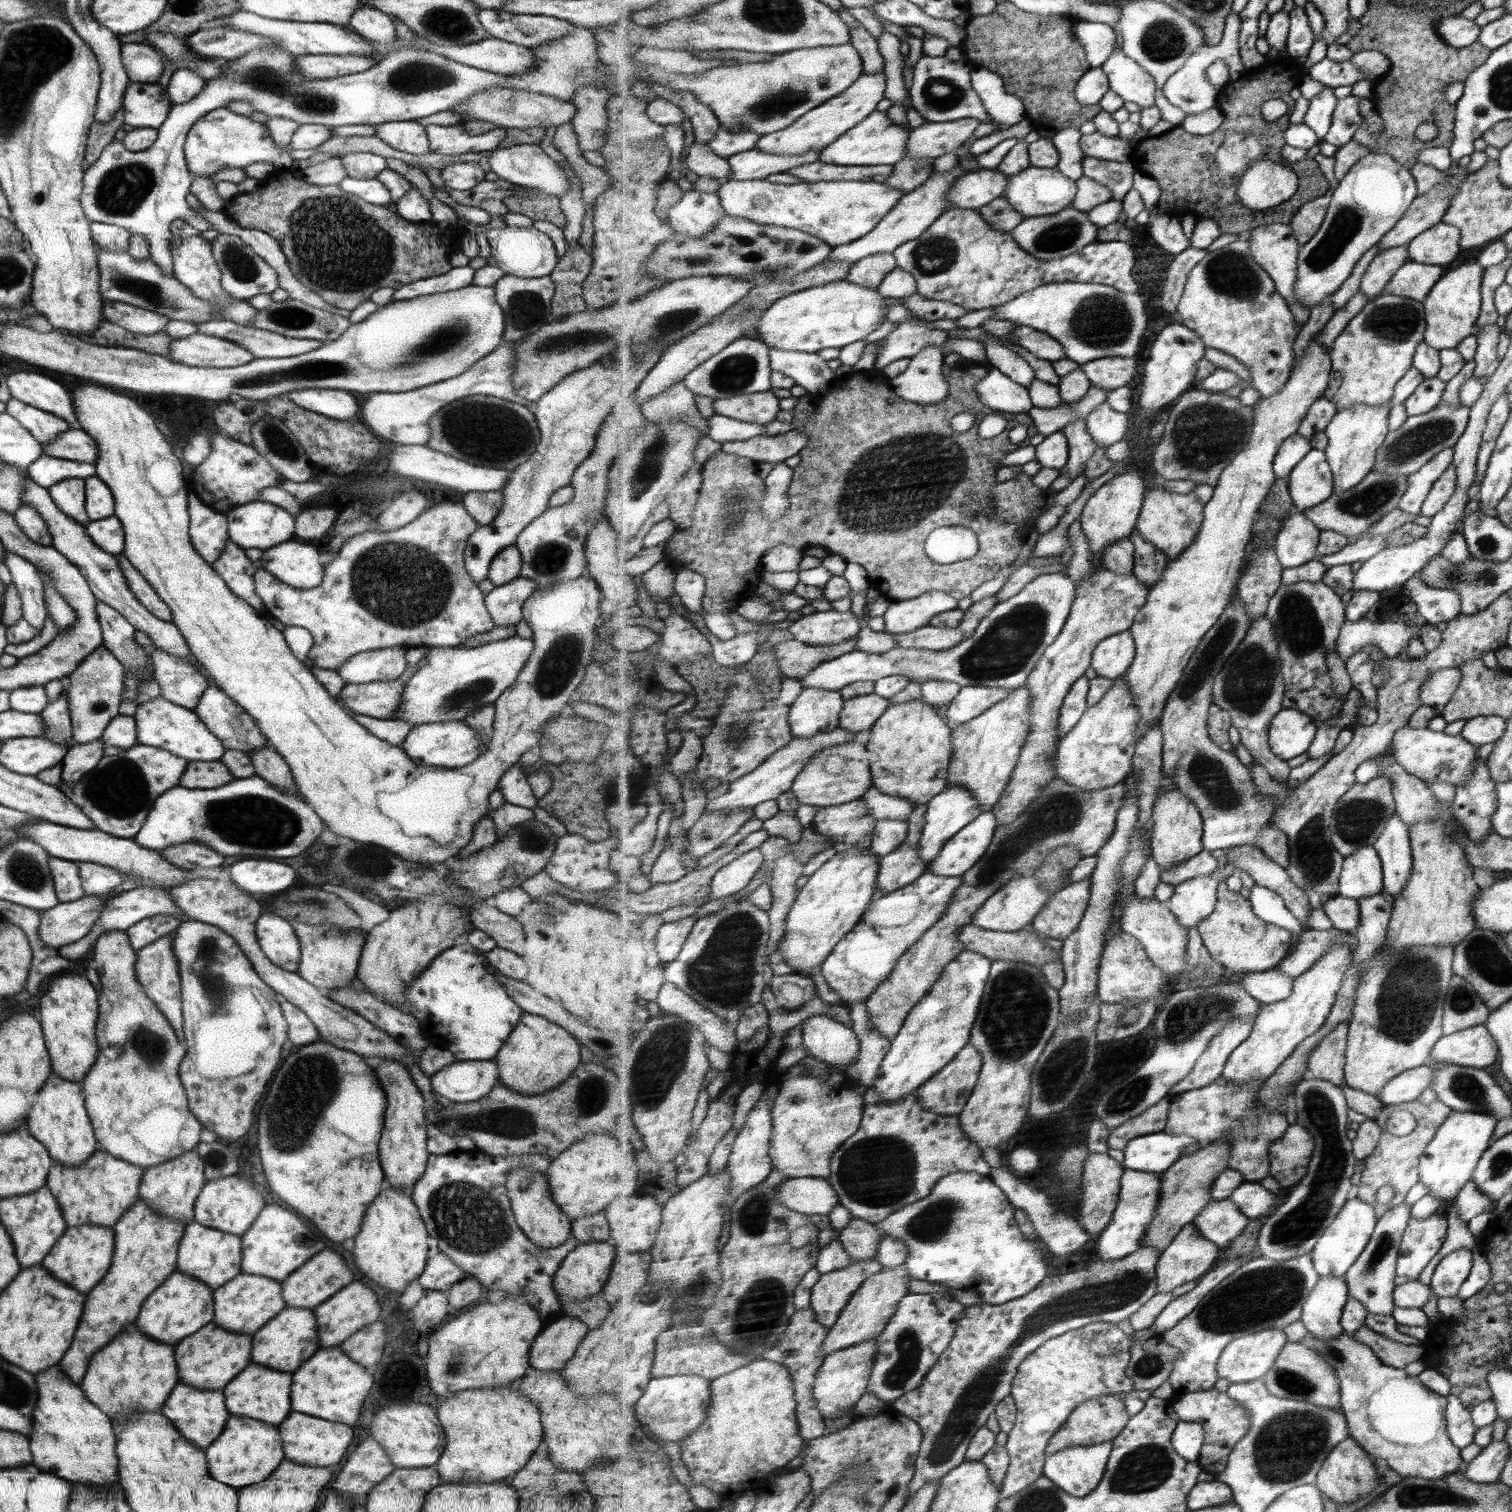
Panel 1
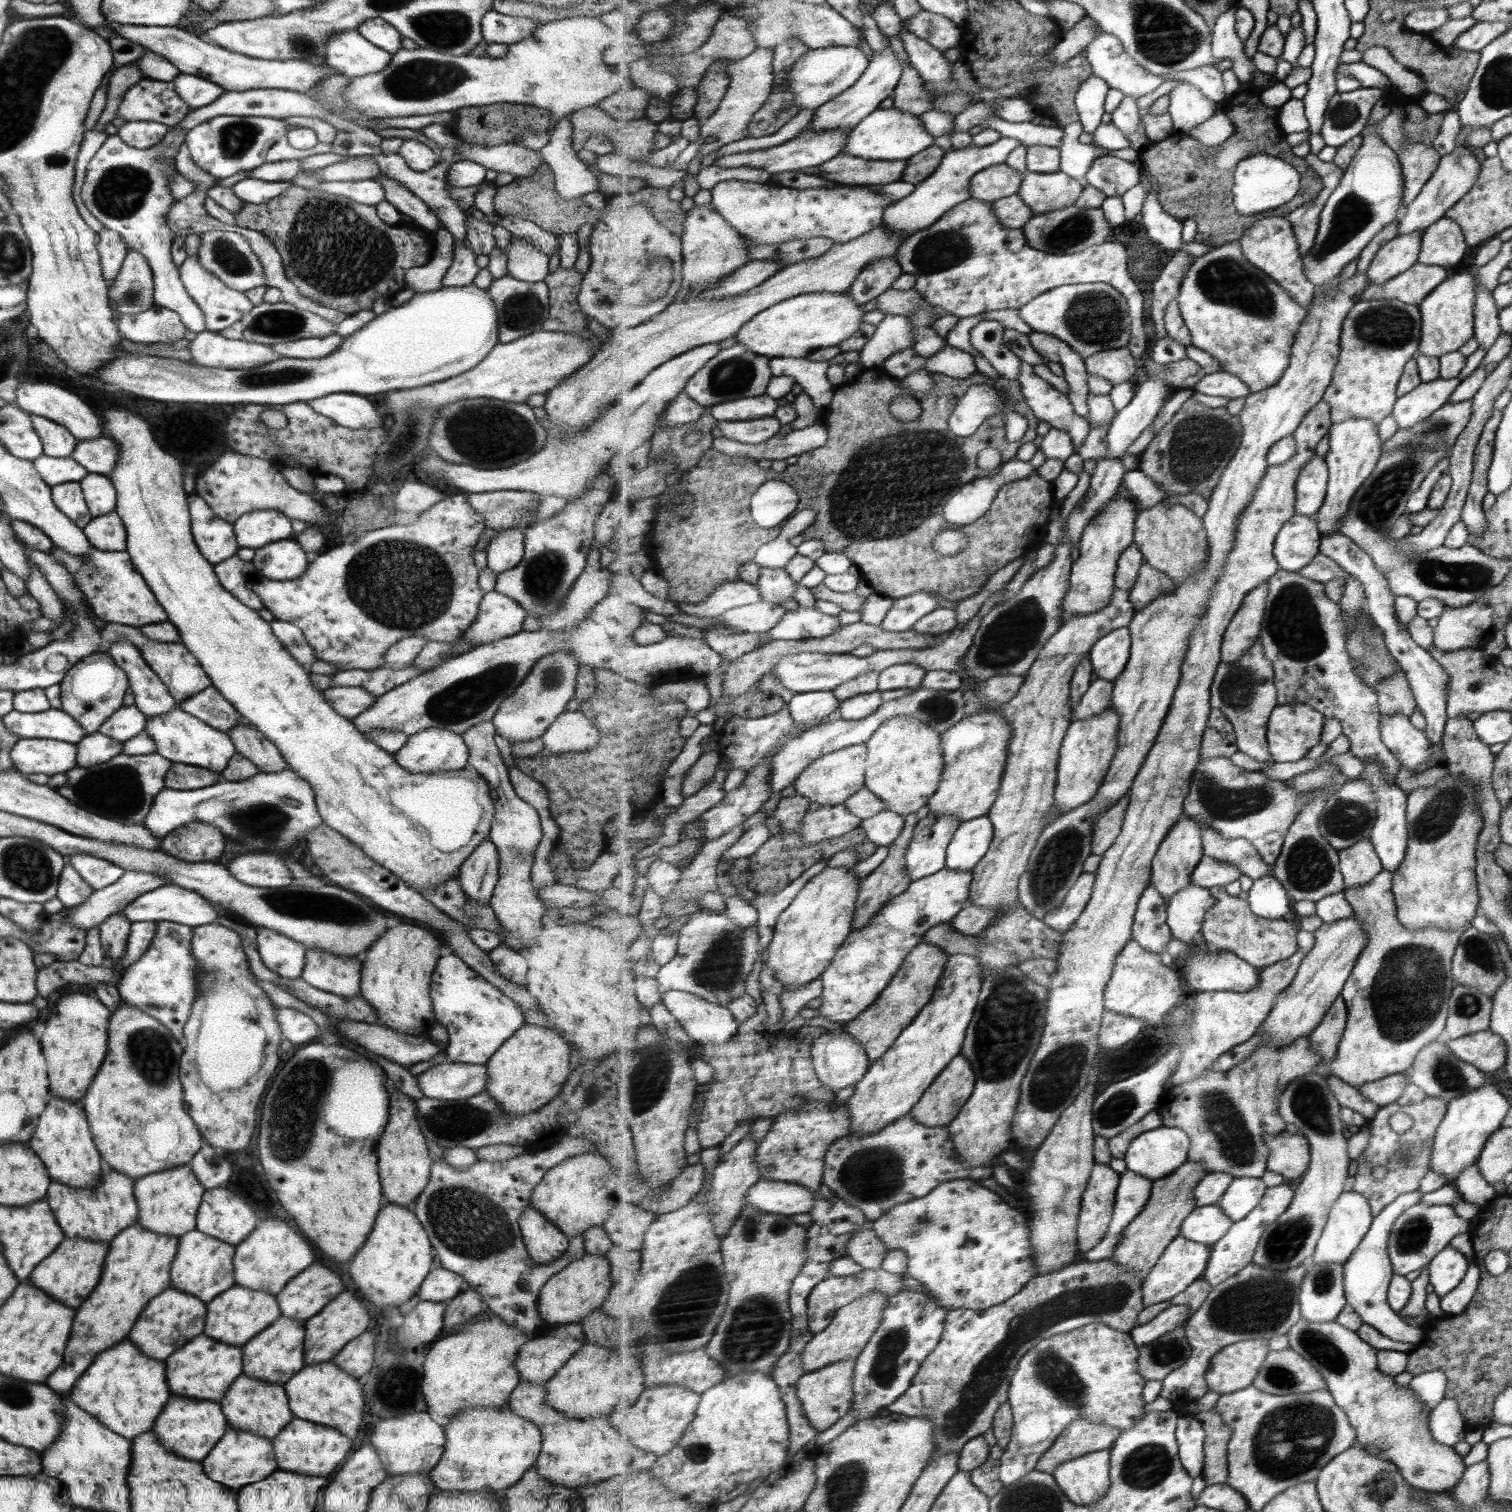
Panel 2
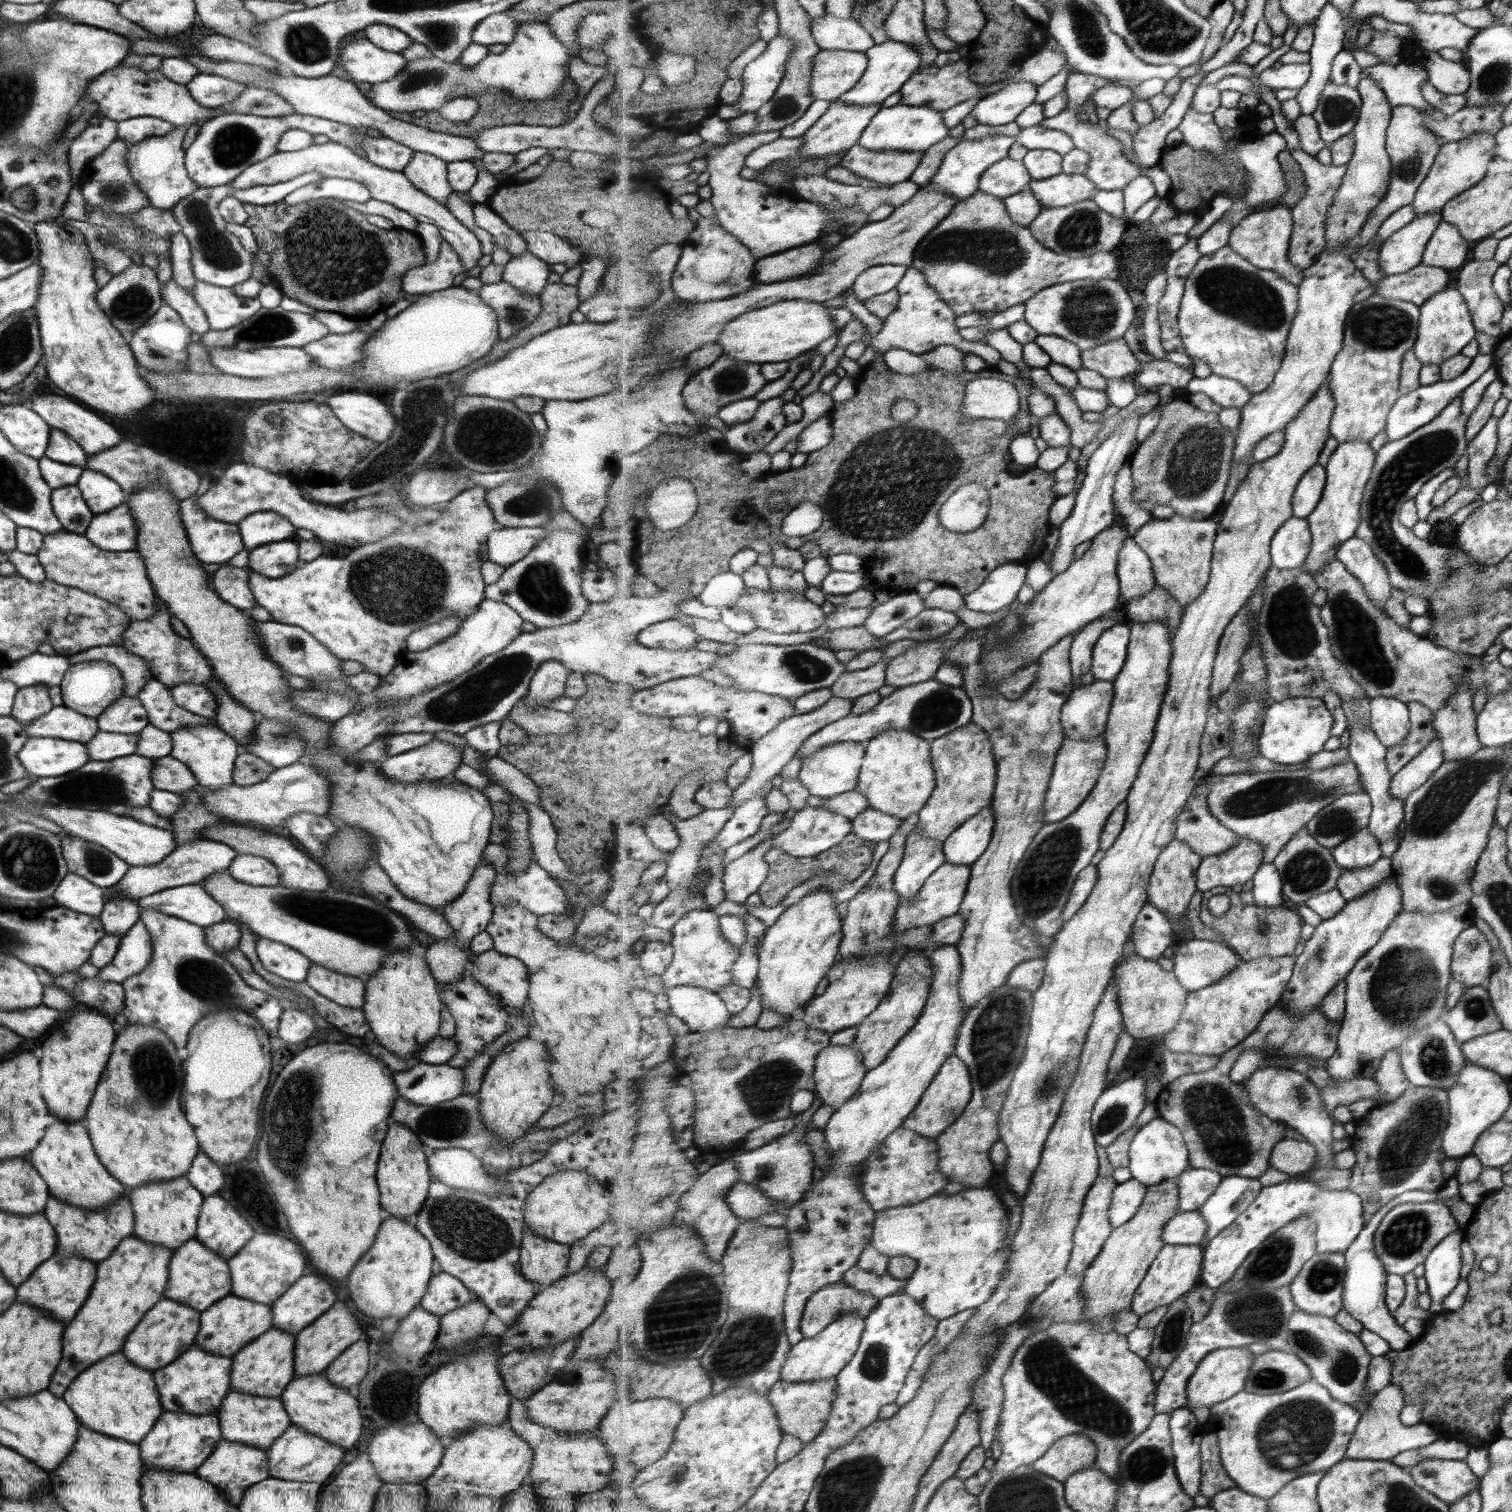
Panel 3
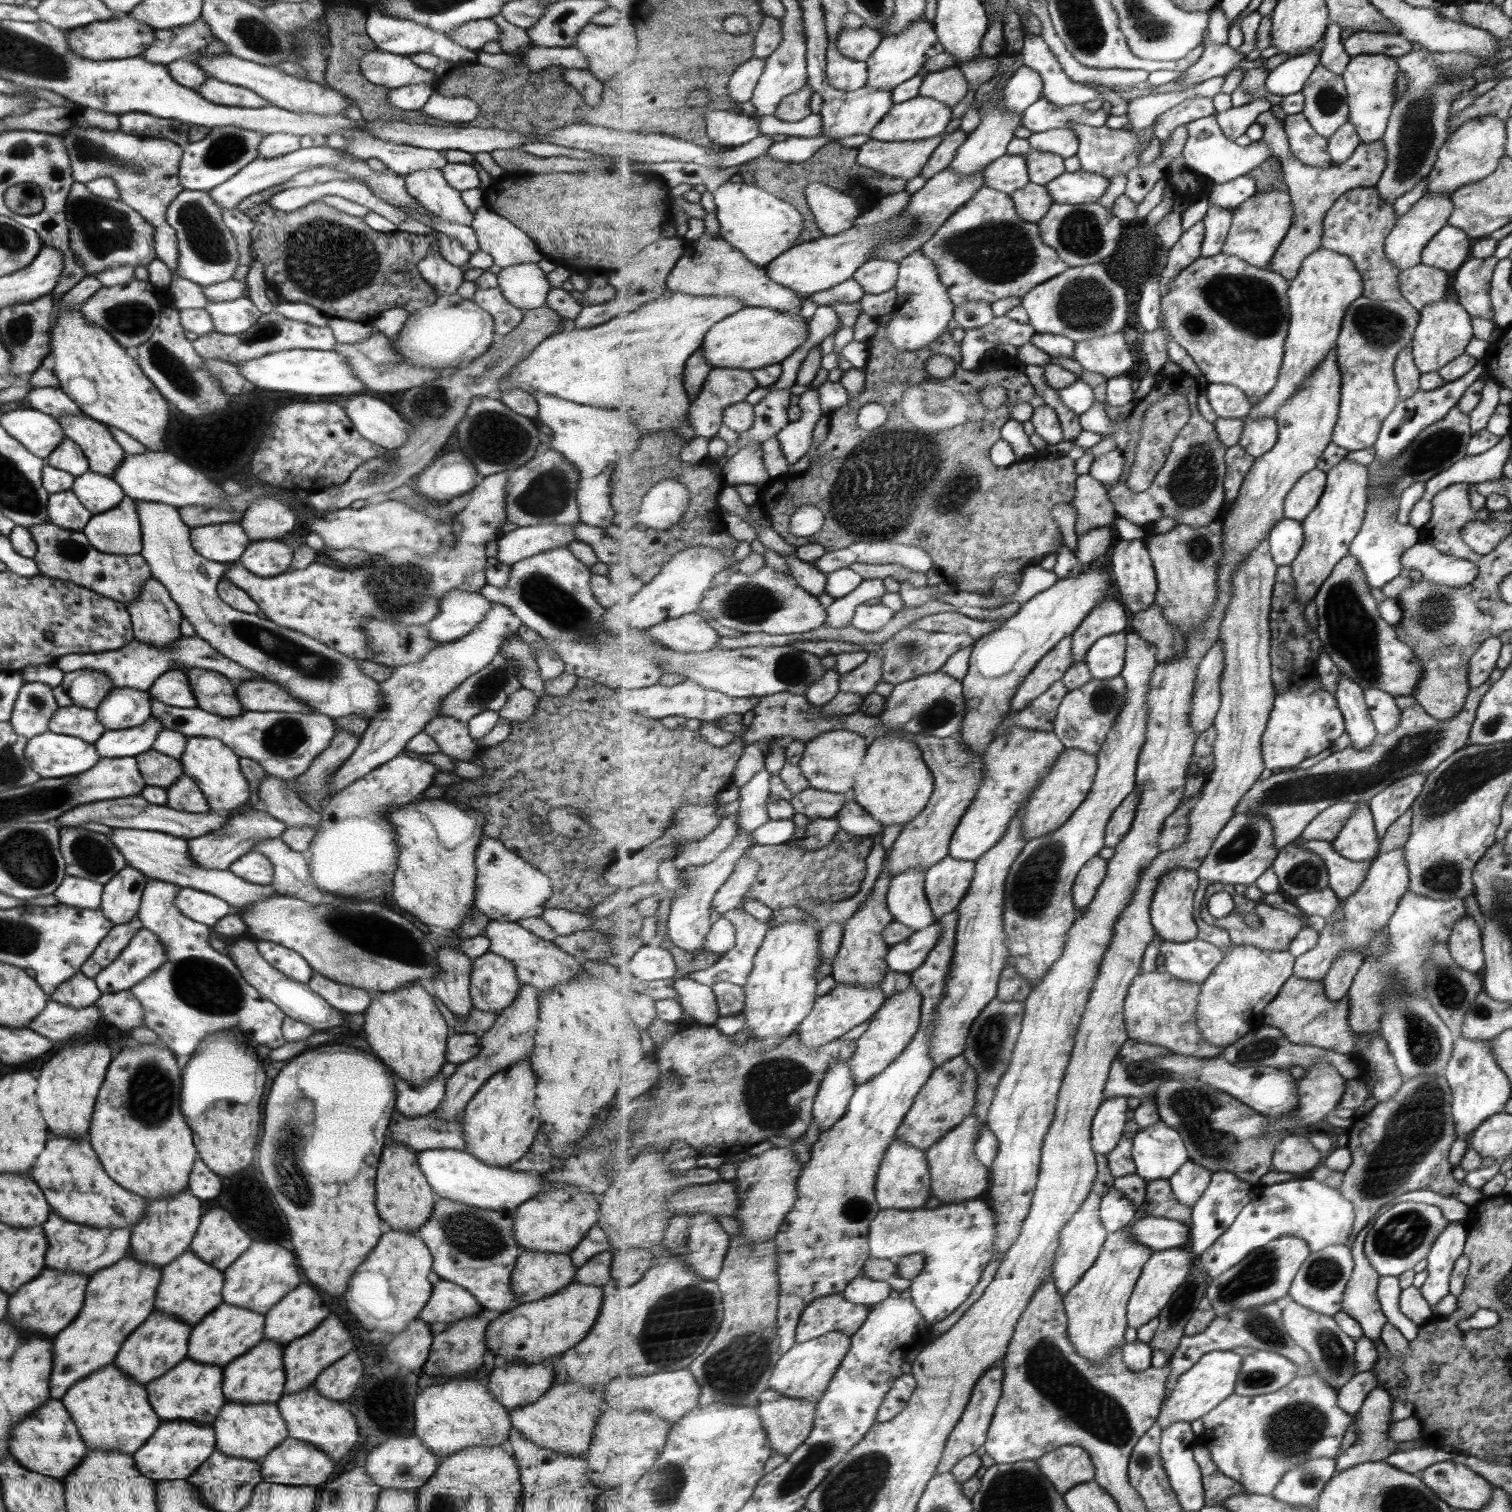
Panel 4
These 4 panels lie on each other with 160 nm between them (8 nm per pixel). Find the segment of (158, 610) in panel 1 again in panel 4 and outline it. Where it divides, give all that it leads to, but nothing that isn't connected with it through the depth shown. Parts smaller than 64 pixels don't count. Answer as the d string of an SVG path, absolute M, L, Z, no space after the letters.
M49 521L28 526L36 551L32 558L39 574L58 581L69 581L77 586L100 594L102 597L128 605L134 601L141 590L141 585L149 578L149 566L140 554L117 556L97 552L81 531L59 528Z

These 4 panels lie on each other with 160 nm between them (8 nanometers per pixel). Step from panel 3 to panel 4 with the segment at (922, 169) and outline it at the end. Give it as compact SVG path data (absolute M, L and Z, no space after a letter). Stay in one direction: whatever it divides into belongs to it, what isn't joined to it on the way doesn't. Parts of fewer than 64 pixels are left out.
M960 128L952 133L945 133L944 141L937 147L936 152L932 154L921 175L929 180L942 170L949 169L960 146L967 140L968 134Z

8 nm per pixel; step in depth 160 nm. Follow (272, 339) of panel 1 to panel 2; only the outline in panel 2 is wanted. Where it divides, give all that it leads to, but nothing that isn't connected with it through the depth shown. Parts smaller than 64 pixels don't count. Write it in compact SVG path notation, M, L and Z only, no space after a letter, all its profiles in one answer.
M333 332L319 338L301 338L297 341L283 342L279 345L267 345L282 357L310 360L323 358L337 350L343 343L343 337Z

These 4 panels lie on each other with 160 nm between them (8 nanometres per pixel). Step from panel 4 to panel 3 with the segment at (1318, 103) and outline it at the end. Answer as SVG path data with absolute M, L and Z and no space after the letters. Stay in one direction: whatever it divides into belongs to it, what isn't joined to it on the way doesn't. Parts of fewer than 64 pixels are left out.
M1329 82L1312 114L1320 125L1320 135L1329 145L1353 132L1362 106L1358 89Z

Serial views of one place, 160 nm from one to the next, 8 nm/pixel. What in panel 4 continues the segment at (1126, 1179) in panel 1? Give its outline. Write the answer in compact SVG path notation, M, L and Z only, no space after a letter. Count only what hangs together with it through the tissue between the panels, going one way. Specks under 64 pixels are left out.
M1116 1186L1103 1196L1100 1217L1105 1228L1110 1231L1125 1229L1139 1215L1139 1210L1132 1200L1126 1197Z

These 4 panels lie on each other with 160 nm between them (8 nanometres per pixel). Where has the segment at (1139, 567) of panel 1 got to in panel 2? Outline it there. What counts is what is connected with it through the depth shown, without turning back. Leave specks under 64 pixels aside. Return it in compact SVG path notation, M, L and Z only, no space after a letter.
M1144 560L1136 585L1130 590L1130 598L1136 610L1141 611L1160 596L1175 590L1176 585L1168 574L1155 569Z

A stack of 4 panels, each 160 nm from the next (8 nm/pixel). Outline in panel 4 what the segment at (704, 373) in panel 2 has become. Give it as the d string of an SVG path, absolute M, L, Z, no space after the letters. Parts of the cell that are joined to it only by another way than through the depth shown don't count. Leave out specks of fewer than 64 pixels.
M715 367L707 376L698 399L692 401L689 420L695 427L697 437L713 439L718 437L719 430L724 424L724 412L731 405L743 402L758 387L758 380L753 376L752 370L743 368Z

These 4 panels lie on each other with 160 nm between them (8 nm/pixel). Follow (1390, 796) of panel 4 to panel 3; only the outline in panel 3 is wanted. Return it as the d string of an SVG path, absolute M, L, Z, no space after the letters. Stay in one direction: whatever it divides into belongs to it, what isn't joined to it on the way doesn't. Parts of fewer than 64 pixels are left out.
M1438 735L1434 736L1425 749L1421 750L1398 774L1393 775L1391 795L1405 802L1419 786L1436 773L1444 762L1443 747Z

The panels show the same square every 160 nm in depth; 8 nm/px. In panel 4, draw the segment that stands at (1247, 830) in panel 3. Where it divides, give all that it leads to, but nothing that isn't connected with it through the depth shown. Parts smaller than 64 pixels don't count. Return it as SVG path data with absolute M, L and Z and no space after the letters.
M1485 681L1469 688L1460 712L1444 721L1434 719L1411 696L1396 698L1401 709L1401 724L1393 732L1378 732L1367 750L1359 750L1351 744L1308 769L1274 771L1268 779L1257 781L1245 794L1235 809L1235 816L1241 813L1267 815L1275 830L1275 845L1281 850L1301 838L1307 826L1335 804L1370 803L1385 788L1413 773L1430 774L1441 762L1467 744L1477 705L1489 685Z

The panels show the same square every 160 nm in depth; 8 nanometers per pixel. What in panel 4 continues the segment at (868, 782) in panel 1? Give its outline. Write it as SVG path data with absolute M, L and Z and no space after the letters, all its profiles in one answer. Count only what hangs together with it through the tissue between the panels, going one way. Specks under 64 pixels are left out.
M832 730L805 743L803 759L799 762L799 766L809 780L810 787L815 790L847 794L851 793L855 772L861 766L863 758L867 757L867 753L868 742L864 736L850 730Z

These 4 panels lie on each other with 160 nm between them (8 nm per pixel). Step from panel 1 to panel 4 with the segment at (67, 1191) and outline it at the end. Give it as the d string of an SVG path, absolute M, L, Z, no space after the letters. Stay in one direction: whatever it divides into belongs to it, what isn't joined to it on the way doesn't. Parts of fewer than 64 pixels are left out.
M51 1212L40 1227L47 1239L44 1268L59 1270L61 1273L92 1276L97 1270L119 1262L129 1252L127 1250L131 1237L129 1228L89 1228L57 1218L57 1214L51 1214Z

